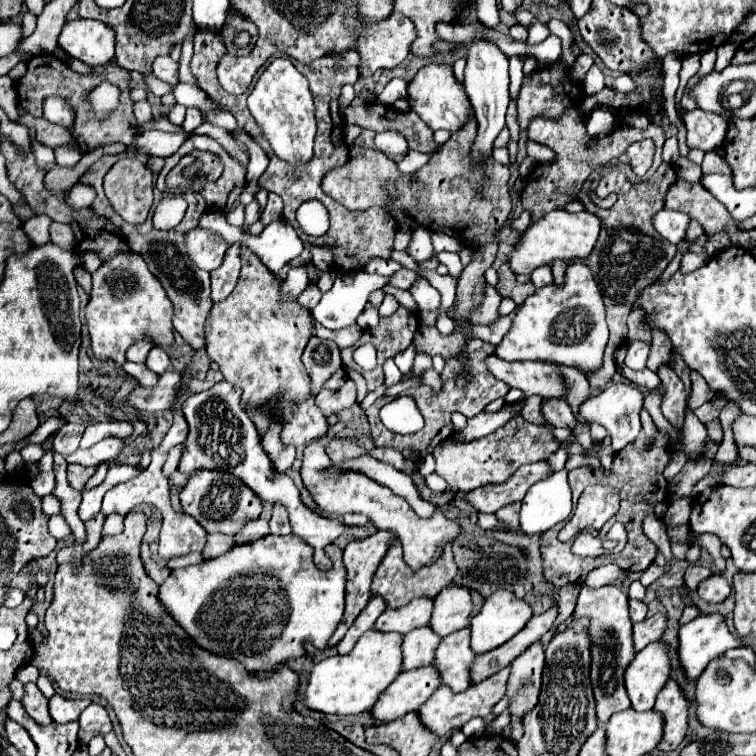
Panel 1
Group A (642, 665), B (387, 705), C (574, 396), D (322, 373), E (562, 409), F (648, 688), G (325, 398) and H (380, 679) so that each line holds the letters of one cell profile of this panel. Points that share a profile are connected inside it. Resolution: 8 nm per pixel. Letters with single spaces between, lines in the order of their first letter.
A F
B
C
D
E
G
H

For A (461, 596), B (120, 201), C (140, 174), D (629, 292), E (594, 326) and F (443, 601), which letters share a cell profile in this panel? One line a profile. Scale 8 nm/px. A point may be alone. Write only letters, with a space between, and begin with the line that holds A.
A F
B C
D
E

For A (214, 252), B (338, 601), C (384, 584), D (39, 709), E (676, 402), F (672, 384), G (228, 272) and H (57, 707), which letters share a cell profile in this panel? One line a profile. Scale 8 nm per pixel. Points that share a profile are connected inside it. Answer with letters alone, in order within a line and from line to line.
A
B
C
D
E F
G
H

